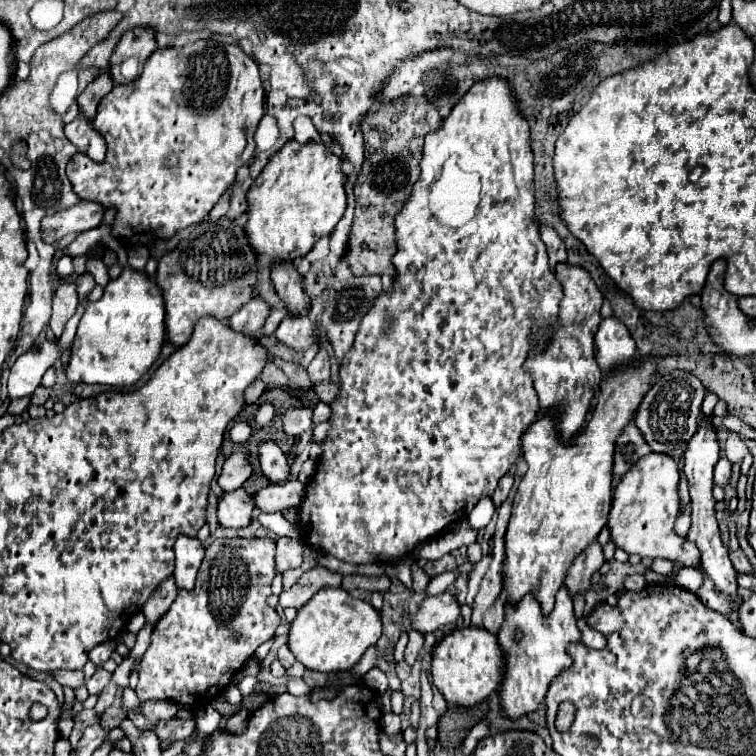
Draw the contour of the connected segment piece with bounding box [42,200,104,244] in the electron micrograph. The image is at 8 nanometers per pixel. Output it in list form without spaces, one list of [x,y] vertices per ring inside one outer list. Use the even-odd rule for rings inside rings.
[[[80,200],[76,206],[56,212],[42,220],[42,238],[48,244],[58,242],[70,232],[86,232],[96,226],[100,226],[104,220],[104,208],[98,206],[98,202]]]

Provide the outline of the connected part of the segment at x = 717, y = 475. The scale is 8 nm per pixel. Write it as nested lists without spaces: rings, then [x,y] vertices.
[[[722,456],[714,468],[714,484],[724,488],[730,482],[730,472],[732,472],[732,462],[726,456]]]

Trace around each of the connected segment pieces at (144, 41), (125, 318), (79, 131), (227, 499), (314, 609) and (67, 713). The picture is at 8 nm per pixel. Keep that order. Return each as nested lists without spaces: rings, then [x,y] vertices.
[[[144,26],[128,30],[122,36],[122,40],[118,42],[118,46],[110,58],[110,76],[112,76],[114,84],[130,82],[126,76],[120,74],[120,66],[126,58],[134,58],[138,62],[138,74],[140,74],[146,58],[154,50],[156,50],[156,30],[146,30]]]
[[[124,268],[116,280],[110,280],[106,284],[104,296],[98,302],[88,304],[76,330],[70,362],[66,368],[66,378],[70,382],[130,386],[138,378],[142,378],[150,370],[150,366],[158,360],[164,334],[166,334],[166,324],[164,324],[162,290],[158,290],[158,284],[152,278],[148,278],[144,272],[134,270],[134,268]]]
[[[80,114],[64,126],[66,138],[70,138],[72,144],[78,146],[80,152],[90,156],[94,162],[102,162],[106,156],[106,142],[100,138],[98,130],[94,130],[94,124],[90,118],[82,118]]]
[[[244,488],[224,492],[218,500],[218,522],[230,528],[244,528],[250,524],[254,508],[254,496],[250,496]]]
[[[334,588],[334,590],[320,590],[318,594],[314,594],[314,598],[310,602],[306,602],[306,606],[302,606],[298,610],[296,620],[290,624],[290,634],[288,634],[288,646],[294,652],[296,660],[300,660],[306,668],[312,670],[320,670],[320,672],[344,672],[350,670],[366,652],[368,646],[376,644],[378,638],[382,636],[382,618],[380,612],[374,610],[374,606],[366,600],[360,598],[352,598],[344,588]]]
[[[62,710],[62,714],[60,715],[60,722],[58,723],[58,730],[60,732],[60,738],[68,738],[72,728],[74,726],[73,721],[73,713],[71,710]]]

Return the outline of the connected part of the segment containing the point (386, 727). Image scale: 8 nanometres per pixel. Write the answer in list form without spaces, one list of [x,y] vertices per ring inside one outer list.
[[[388,712],[388,714],[384,714],[384,716],[382,716],[380,726],[382,726],[384,734],[394,736],[394,734],[398,734],[398,732],[400,732],[400,716],[398,716],[398,714],[394,714],[394,712]]]

